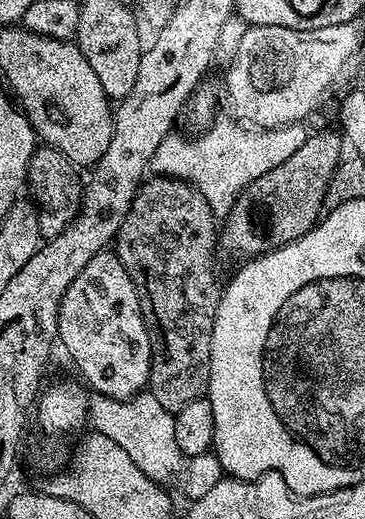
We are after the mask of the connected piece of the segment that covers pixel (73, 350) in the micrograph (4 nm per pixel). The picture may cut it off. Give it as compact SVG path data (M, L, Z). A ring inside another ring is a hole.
M100 251L97 256L90 258L90 262L86 262L86 266L82 266L82 274L78 274L74 282L70 282L58 310L58 340L62 348L64 344L69 358L76 363L77 370L84 375L83 383L95 395L129 400L147 389L152 373L150 338L144 325L144 316L140 312L138 290L130 274L126 274L126 266L122 266L115 251Z

